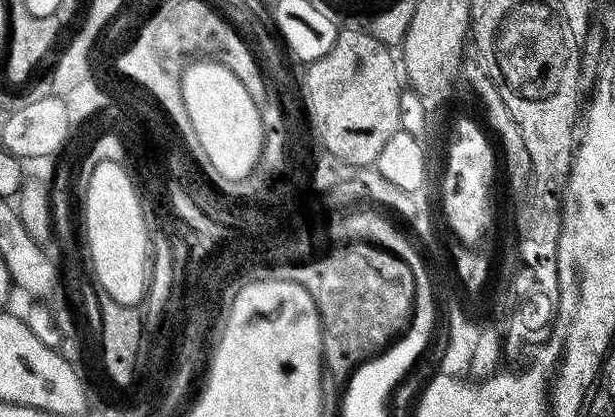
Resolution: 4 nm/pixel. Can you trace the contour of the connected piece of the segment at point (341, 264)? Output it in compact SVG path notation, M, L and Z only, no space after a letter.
M346 242L329 251L330 260L313 264L307 275L330 284L328 292L313 292L312 302L316 302L322 331L324 392L327 397L337 397L361 364L385 352L410 325L414 316L414 279L408 262L375 244Z

